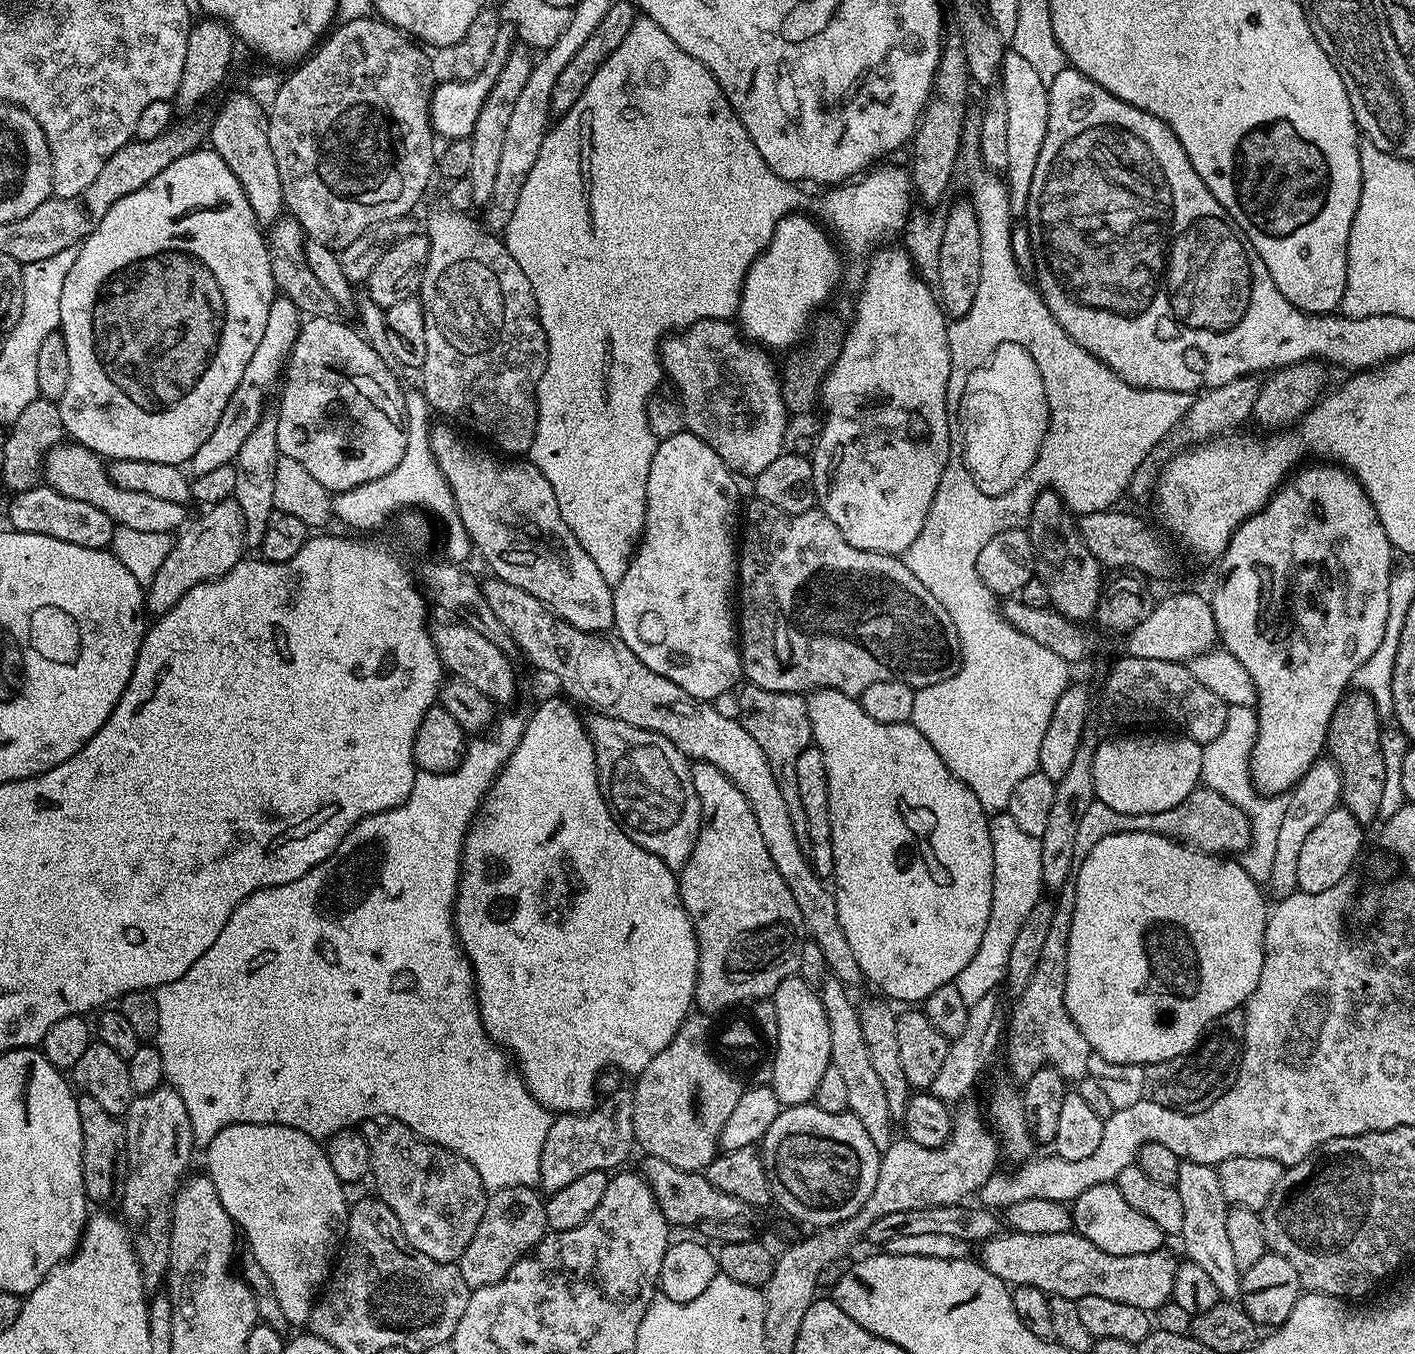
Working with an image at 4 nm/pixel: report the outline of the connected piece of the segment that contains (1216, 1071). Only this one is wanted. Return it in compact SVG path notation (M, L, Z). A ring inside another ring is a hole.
M1240 1010L1222 1014L1210 1025L1206 1035L1192 1051L1147 1065L1144 1070L1145 1097L1175 1112L1201 1112L1206 1110L1206 1106L1214 1106L1214 1102L1218 1102L1218 1098L1222 1098L1222 1094L1234 1086L1240 1073L1247 1021Z

